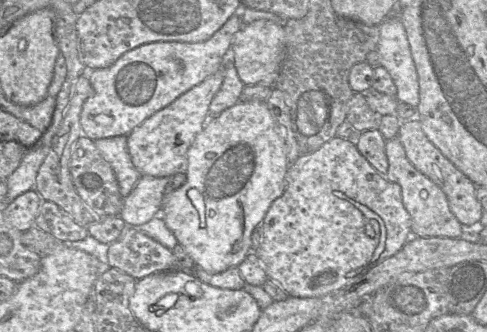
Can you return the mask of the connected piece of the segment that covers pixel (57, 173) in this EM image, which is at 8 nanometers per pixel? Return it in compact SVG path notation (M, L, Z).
M88 75L80 76L74 84L71 99L65 110L62 123L54 136L49 152L44 159L37 177L34 189L45 201L51 201L64 210L72 219L83 227L88 227L92 222L100 219L90 210L76 191L70 174L69 163L74 143L83 135L80 115L85 101L91 95L91 83Z

